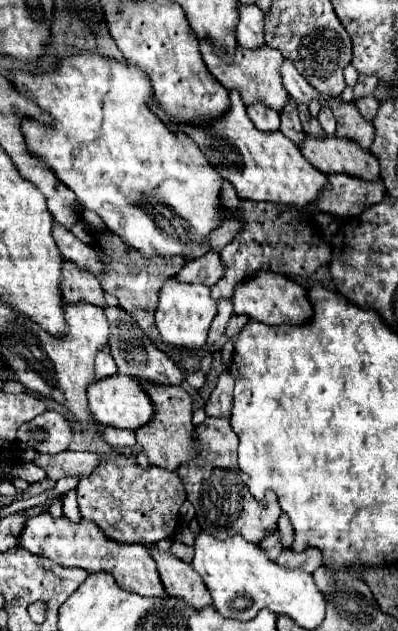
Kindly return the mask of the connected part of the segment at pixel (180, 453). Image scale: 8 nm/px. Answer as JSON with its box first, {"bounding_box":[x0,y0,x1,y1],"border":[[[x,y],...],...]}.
{"bounding_box":[135,384,195,470],"border":[[[141,384],[141,386],[153,404],[153,418],[145,426],[135,430],[137,444],[141,446],[141,450],[147,452],[149,464],[167,470],[177,470],[177,466],[189,462],[191,456],[195,454],[193,450],[195,426],[191,422],[193,400],[181,386],[163,386],[163,384]]]}

